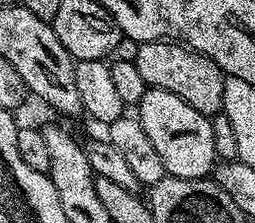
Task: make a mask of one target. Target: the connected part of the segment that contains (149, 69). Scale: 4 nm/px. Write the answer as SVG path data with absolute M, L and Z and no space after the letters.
M154 40L140 44L137 50L135 65L141 78L145 78L148 88L169 90L169 94L177 94L184 102L189 102L193 110L201 110L201 114L214 117L223 111L222 70L208 56L202 56L192 48L169 40Z

